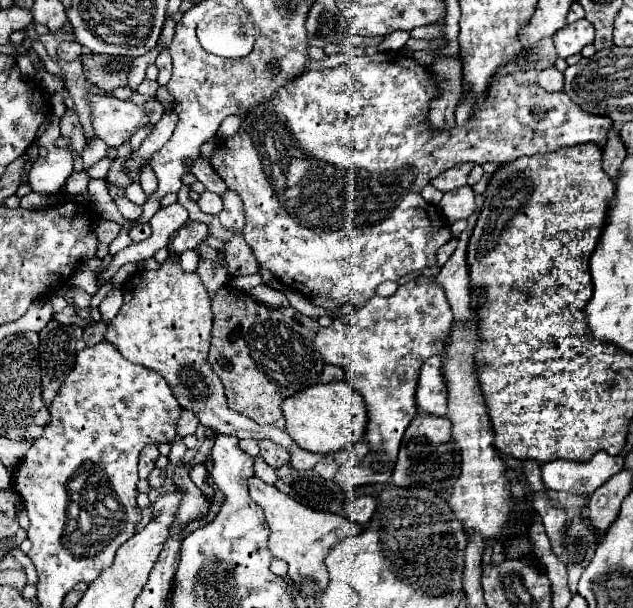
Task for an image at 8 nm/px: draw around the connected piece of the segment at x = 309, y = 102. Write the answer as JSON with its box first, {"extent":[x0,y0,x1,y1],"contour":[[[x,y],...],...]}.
{"extent":[210,53,614,307],"contour":[[[376,53],[372,57],[366,57],[366,55],[354,57],[348,63],[340,65],[340,67],[334,67],[334,69],[308,71],[308,73],[304,73],[304,77],[298,77],[298,79],[290,81],[290,85],[286,85],[286,89],[280,89],[266,105],[260,105],[258,109],[254,109],[254,113],[250,113],[250,117],[244,117],[238,133],[228,137],[222,143],[222,147],[214,151],[214,155],[210,159],[210,165],[224,179],[228,189],[236,191],[244,201],[244,211],[246,211],[244,239],[246,239],[248,247],[252,249],[258,265],[272,271],[274,277],[282,285],[290,287],[296,293],[302,293],[304,297],[316,297],[318,295],[318,297],[334,301],[338,307],[344,307],[344,305],[364,307],[374,297],[374,291],[380,283],[398,281],[400,277],[404,277],[412,271],[422,271],[424,267],[432,267],[436,263],[438,249],[450,241],[452,233],[446,227],[446,221],[444,221],[442,213],[438,213],[438,209],[434,209],[430,203],[426,203],[420,195],[420,191],[430,183],[430,179],[438,177],[440,173],[444,173],[452,165],[466,163],[466,161],[472,161],[472,163],[478,163],[478,165],[484,165],[484,163],[502,165],[502,163],[516,161],[524,155],[544,155],[544,153],[552,153],[560,147],[578,145],[578,143],[594,143],[598,147],[604,147],[606,145],[606,135],[610,131],[614,131],[614,123],[608,117],[586,113],[564,91],[548,93],[546,89],[542,89],[538,85],[520,87],[508,75],[508,77],[502,77],[502,79],[494,81],[494,85],[490,87],[490,97],[486,99],[486,105],[476,105],[474,111],[472,111],[472,117],[468,119],[468,123],[462,129],[454,127],[448,133],[440,133],[440,143],[430,143],[432,135],[428,131],[426,115],[428,115],[430,97],[434,97],[434,93],[436,93],[434,81],[430,81],[430,75],[426,73],[426,67],[422,67],[418,61],[414,61],[412,57],[402,55],[402,53]]]}

